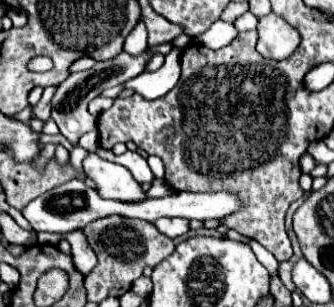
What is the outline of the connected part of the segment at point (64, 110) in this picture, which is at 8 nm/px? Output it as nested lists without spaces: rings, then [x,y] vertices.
[[[162,44],[162,46],[154,46],[154,48],[148,48],[146,52],[138,54],[138,56],[132,56],[128,52],[120,52],[118,56],[114,56],[112,60],[106,60],[106,62],[96,62],[90,70],[86,72],[74,72],[70,74],[64,82],[60,82],[56,86],[56,92],[52,96],[52,120],[58,124],[60,128],[60,134],[72,142],[76,146],[78,138],[90,130],[96,130],[96,118],[88,114],[88,102],[96,96],[100,96],[106,88],[110,86],[116,86],[116,84],[124,84],[132,78],[136,78],[140,72],[142,72],[142,66],[146,66],[148,58],[152,54],[168,54],[172,50],[172,44]]]

